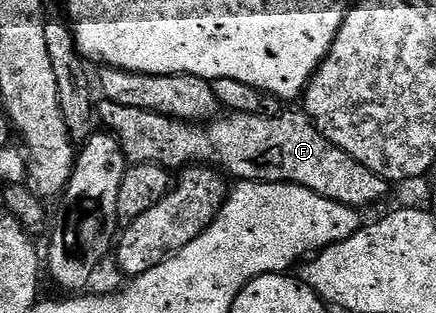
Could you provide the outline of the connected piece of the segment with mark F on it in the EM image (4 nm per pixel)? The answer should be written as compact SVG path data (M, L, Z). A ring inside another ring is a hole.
M102 101L99 106L99 122L110 134L116 134L123 148L126 159L132 164L159 164L170 172L180 171L190 164L204 164L224 172L230 179L242 182L290 182L296 186L307 188L327 200L335 200L344 206L362 208L373 206L385 198L385 193L391 190L390 183L380 178L371 168L359 164L343 148L331 144L323 132L311 121L309 115L300 109L286 109L280 114L264 118L250 114L230 113L229 118L214 117L204 124L182 122L170 114L160 114L154 110L143 108L127 108L127 104L115 104Z

